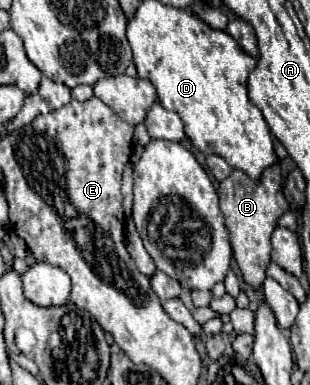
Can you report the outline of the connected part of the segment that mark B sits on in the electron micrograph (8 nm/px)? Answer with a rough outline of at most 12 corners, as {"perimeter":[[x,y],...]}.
{"perimeter":[[279,164],[233,170],[219,206],[245,282],[265,280],[271,232],[289,210]]}

